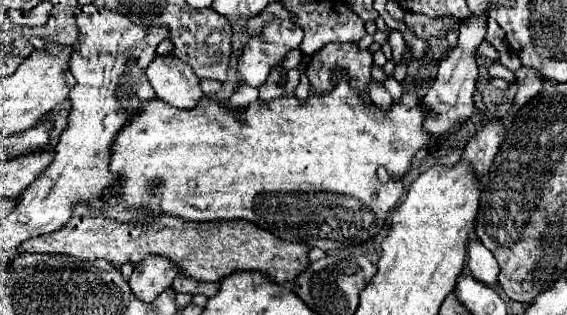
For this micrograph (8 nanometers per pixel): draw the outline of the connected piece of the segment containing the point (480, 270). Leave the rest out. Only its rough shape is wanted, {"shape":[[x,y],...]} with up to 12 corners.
{"shape":[[479,239],[469,243],[471,275],[497,283],[497,261]]}

